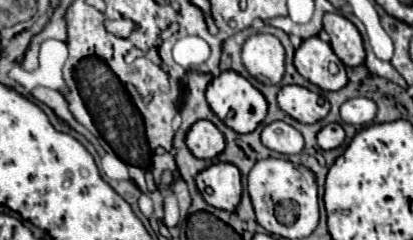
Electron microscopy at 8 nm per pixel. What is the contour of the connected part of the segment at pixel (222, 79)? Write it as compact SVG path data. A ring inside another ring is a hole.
M223 71L207 87L207 103L213 113L235 133L251 133L267 115L267 101L259 89L255 89L245 77L235 71Z

